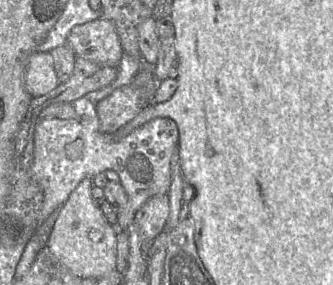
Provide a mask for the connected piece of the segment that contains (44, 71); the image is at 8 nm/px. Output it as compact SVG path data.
M33 53L25 63L24 84L33 97L46 96L59 85L51 53Z

